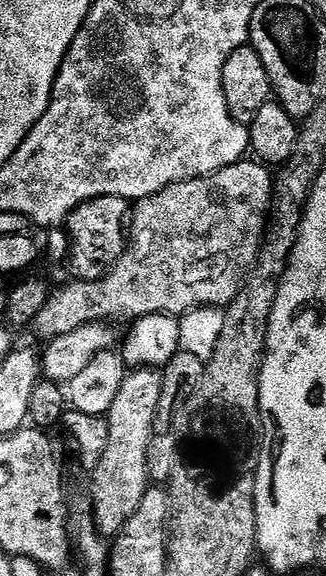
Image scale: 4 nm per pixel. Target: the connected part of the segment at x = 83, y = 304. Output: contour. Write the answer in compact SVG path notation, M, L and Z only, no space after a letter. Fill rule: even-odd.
M240 161L221 169L212 175L197 177L189 181L181 181L161 189L161 193L153 193L149 197L138 200L134 204L133 210L129 215L129 238L123 248L123 255L115 262L101 278L92 283L80 283L78 281L67 281L60 291L52 290L44 308L38 313L33 324L33 331L40 335L43 341L65 337L65 333L73 333L81 325L90 323L107 323L111 319L129 319L136 321L141 318L149 317L151 314L165 314L182 317L189 311L195 311L199 307L218 307L226 308L237 297L237 293L243 287L243 282L247 280L247 273L255 266L259 250L263 244L263 229L267 226L267 211L271 208L271 189L273 186L273 175L263 163L259 161Z

